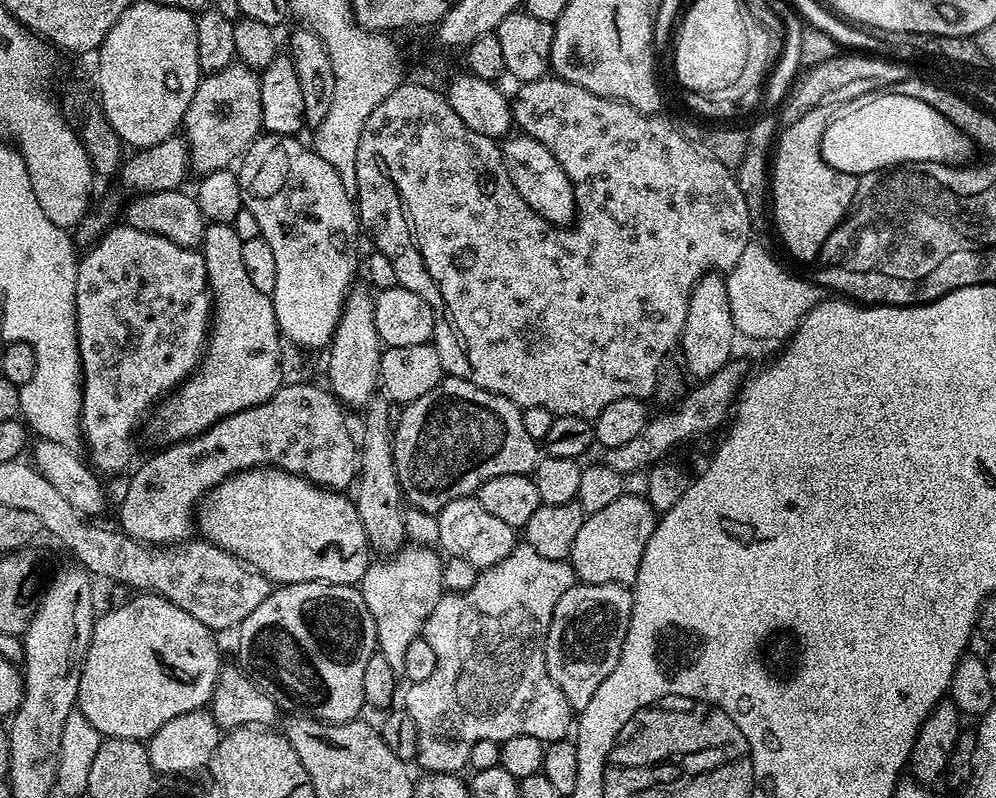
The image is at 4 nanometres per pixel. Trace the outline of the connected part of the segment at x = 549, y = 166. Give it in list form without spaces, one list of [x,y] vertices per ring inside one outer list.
[[[512,134],[500,144],[500,153],[506,174],[510,174],[510,182],[514,182],[514,190],[522,194],[530,210],[539,214],[547,224],[568,226],[575,221],[576,189],[572,187],[566,170],[562,170],[558,158],[554,158],[554,154],[550,154],[542,142],[532,136]]]

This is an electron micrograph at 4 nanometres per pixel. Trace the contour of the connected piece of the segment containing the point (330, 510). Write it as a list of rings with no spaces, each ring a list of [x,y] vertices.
[[[248,468],[226,477],[204,495],[194,524],[203,539],[237,556],[273,585],[326,582],[356,586],[368,569],[370,545],[355,503],[344,496],[343,491],[322,488],[281,468]]]

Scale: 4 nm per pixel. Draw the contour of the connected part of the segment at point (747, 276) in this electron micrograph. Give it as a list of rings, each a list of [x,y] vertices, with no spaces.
[[[748,243],[746,250],[742,250],[738,257],[738,262],[734,262],[734,266],[726,274],[726,294],[730,294],[730,318],[734,318],[734,326],[741,337],[782,342],[791,337],[804,320],[804,315],[818,303],[818,289],[811,279],[803,280],[802,277],[787,272],[762,245],[756,243]]]

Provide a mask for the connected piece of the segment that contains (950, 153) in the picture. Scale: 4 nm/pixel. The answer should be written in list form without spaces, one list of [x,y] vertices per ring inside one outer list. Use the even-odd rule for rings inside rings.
[[[884,90],[876,94],[873,100],[862,103],[857,103],[857,108],[852,106],[841,111],[844,113],[837,120],[836,117],[829,119],[826,130],[822,134],[820,143],[822,158],[831,168],[842,174],[857,175],[862,170],[871,170],[875,164],[903,162],[905,158],[943,158],[946,162],[959,162],[960,156],[974,152],[973,143],[965,133],[926,102],[904,97],[893,90]]]

